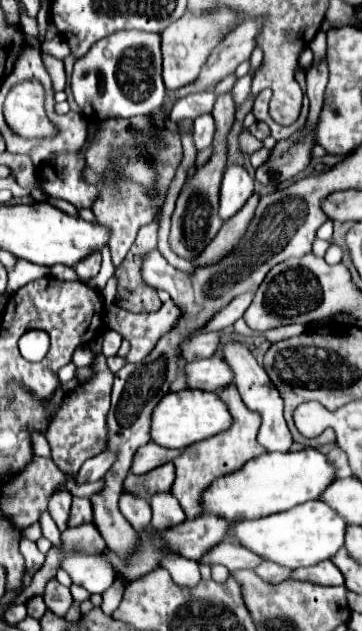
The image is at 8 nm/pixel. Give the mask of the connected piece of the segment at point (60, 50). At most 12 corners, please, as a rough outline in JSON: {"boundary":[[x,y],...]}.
{"boundary":[[56,36],[44,40],[42,52],[64,60],[70,56],[66,40]]}

